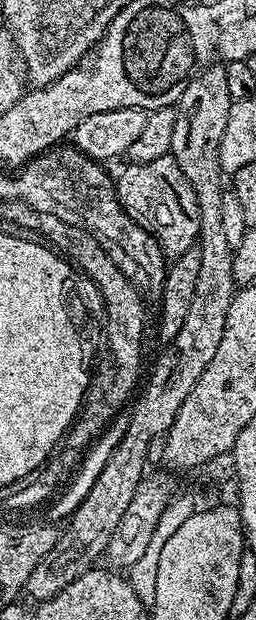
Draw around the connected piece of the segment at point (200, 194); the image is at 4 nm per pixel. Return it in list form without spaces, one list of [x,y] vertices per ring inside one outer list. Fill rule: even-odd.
[[[218,62],[191,76],[184,94],[178,99],[170,155],[180,166],[184,178],[188,178],[188,186],[192,186],[192,194],[196,194],[196,206],[200,210],[196,245],[200,250],[200,275],[196,278],[196,291],[192,293],[192,307],[184,317],[180,334],[176,334],[176,338],[169,340],[157,353],[158,361],[150,372],[150,381],[142,393],[137,393],[138,401],[136,396],[130,420],[125,421],[123,437],[112,450],[95,485],[78,508],[73,509],[71,516],[74,517],[66,529],[61,529],[56,546],[52,546],[52,550],[36,562],[36,570],[28,574],[24,592],[27,597],[31,596],[31,601],[47,600],[60,594],[68,582],[76,582],[80,574],[95,567],[105,557],[108,541],[112,539],[120,517],[124,515],[124,510],[128,510],[132,498],[136,498],[136,490],[147,475],[146,459],[150,456],[150,447],[154,443],[157,445],[169,432],[172,422],[176,422],[176,414],[180,414],[184,398],[192,394],[192,386],[200,382],[200,374],[208,370],[212,357],[220,347],[220,338],[224,338],[224,322],[228,322],[228,306],[234,300],[236,285],[234,249],[228,246],[228,238],[224,234],[224,173],[220,166],[219,148],[220,138],[224,138],[224,126],[228,124],[231,103],[226,70]]]

